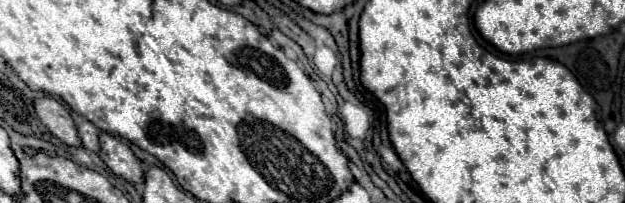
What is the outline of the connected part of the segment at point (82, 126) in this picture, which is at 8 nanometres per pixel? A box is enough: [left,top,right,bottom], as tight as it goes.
[77,120,99,152]

